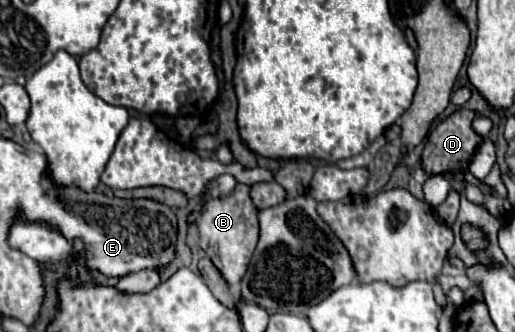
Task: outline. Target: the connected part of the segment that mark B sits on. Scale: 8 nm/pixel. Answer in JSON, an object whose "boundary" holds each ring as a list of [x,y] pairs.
{"boundary":[[[238,183],[232,195],[228,195],[226,199],[210,197],[196,223],[200,229],[200,247],[212,259],[212,263],[222,273],[226,283],[240,283],[258,243],[258,209],[250,199],[250,187]]]}

